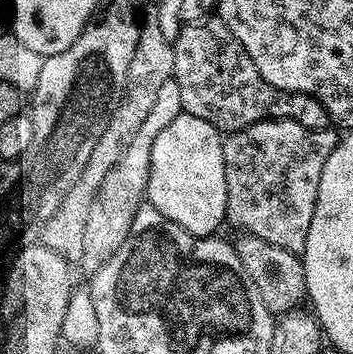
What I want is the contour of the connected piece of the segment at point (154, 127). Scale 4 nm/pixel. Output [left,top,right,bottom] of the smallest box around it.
[80,79,180,270]

